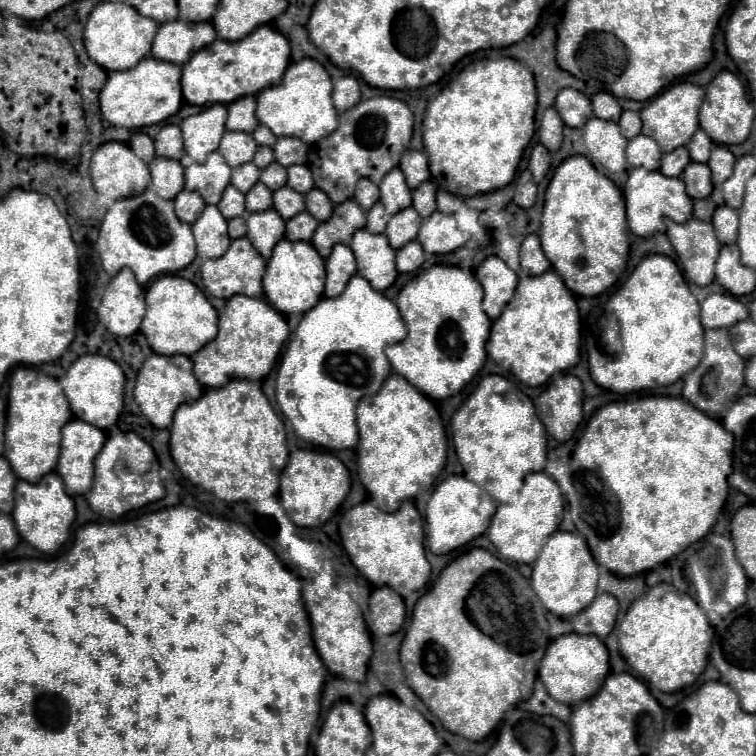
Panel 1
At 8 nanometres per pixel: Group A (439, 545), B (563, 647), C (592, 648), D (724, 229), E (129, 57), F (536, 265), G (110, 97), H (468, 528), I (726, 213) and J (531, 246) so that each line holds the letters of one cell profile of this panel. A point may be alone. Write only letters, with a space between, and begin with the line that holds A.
A H
B C
D I
E
F J
G

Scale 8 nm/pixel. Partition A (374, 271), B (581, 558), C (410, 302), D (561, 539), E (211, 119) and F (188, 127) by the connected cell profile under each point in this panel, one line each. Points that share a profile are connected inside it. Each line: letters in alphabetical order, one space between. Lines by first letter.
A
B D
C
E F

